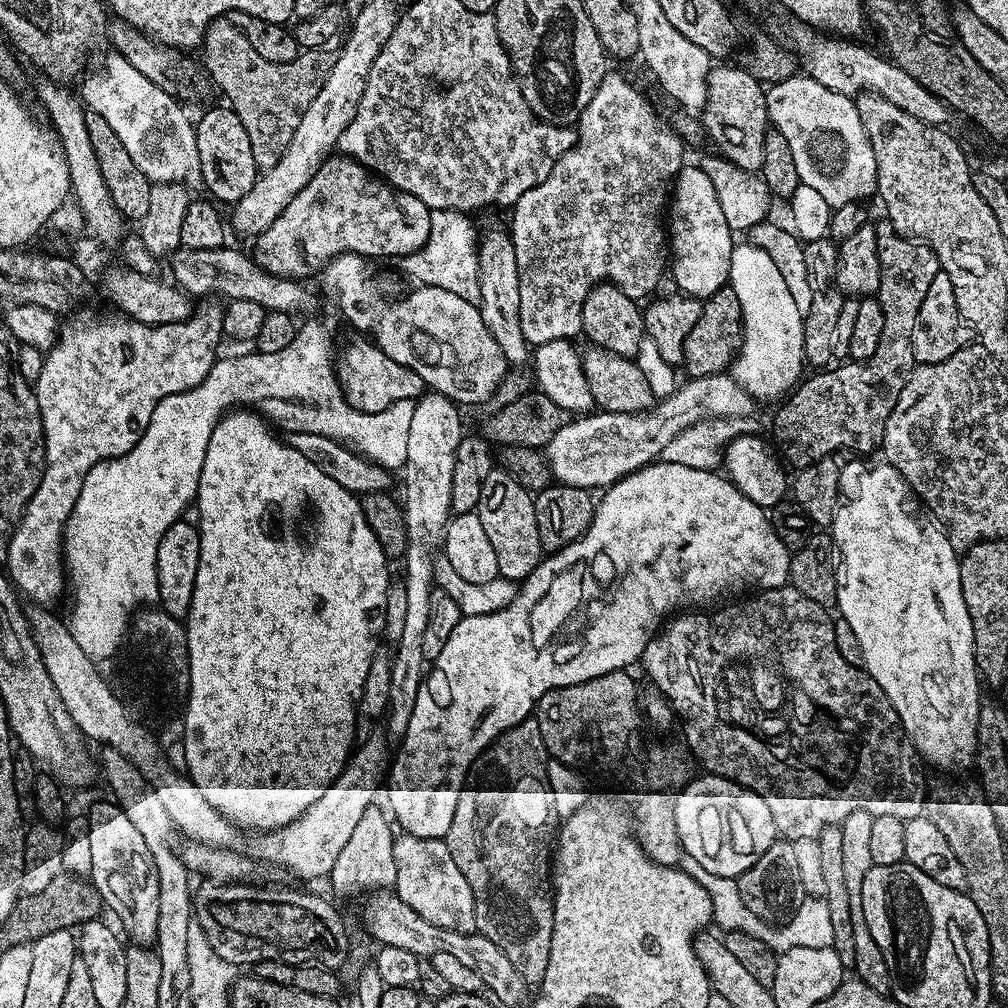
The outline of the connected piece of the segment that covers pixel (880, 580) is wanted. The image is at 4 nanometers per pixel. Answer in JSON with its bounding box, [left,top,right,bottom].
[830,462,982,768]

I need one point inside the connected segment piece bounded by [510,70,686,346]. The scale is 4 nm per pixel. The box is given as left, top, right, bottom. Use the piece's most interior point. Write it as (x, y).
(595, 218)

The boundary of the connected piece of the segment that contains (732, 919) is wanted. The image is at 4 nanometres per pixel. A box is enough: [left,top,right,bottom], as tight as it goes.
[682,855,834,954]

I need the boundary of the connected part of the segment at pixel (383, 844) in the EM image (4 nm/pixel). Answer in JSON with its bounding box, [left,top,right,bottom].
[330,806,396,892]

